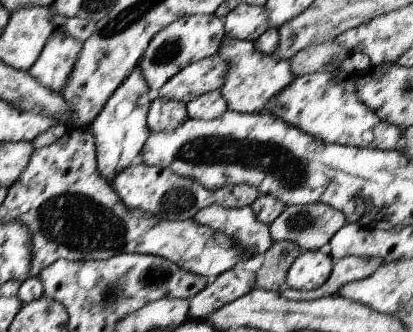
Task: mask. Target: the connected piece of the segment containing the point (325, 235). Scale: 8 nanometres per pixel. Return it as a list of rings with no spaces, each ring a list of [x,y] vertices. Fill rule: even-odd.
[[[323,203],[285,206],[284,211],[269,225],[274,242],[291,241],[304,252],[322,249],[330,240],[336,240],[339,229],[348,223],[346,216],[336,208]]]

